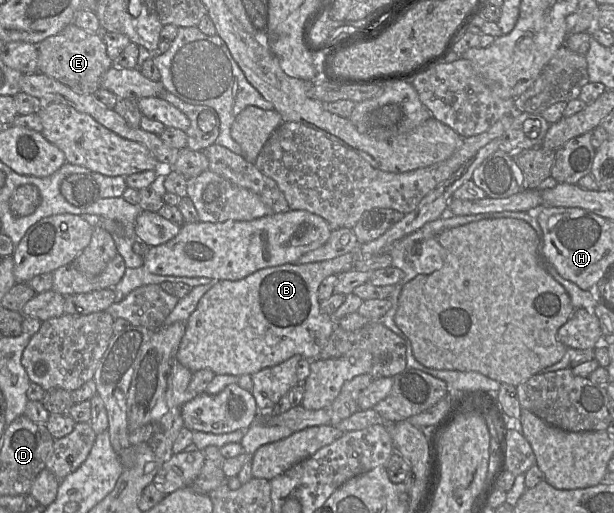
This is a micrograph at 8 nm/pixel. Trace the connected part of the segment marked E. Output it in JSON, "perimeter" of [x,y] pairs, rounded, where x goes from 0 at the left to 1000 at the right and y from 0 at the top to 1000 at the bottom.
{"perimeter":[[[116,45],[94,66],[73,74],[57,86],[62,97],[62,140],[125,181],[151,185],[163,172],[169,144],[184,129],[184,119],[174,107],[166,66],[166,60],[150,64]]]}

